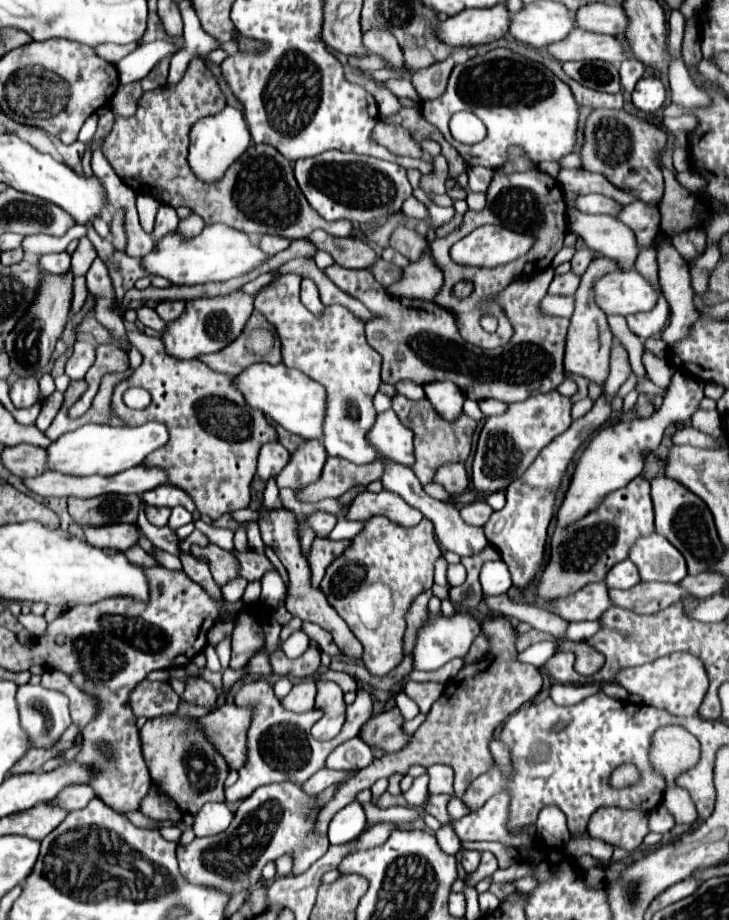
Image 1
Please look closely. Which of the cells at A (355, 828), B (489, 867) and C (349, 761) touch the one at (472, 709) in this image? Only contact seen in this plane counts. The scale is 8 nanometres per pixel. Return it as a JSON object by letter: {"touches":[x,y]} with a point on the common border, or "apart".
{"A":{"touches":[336,812]},"B":"apart","C":{"touches":[366,766]}}

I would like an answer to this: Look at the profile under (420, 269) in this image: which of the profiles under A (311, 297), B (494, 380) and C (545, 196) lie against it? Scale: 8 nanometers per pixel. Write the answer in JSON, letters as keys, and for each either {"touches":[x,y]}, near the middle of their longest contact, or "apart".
{"A":"apart","B":{"touches":[407,297]},"C":{"touches":[440,269]}}

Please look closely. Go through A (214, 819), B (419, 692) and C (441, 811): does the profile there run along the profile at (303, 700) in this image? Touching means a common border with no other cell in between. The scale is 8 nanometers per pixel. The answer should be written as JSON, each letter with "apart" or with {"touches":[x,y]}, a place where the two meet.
{"A":"apart","B":"apart","C":"apart"}

